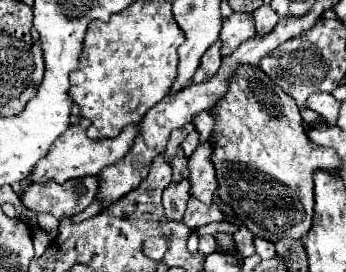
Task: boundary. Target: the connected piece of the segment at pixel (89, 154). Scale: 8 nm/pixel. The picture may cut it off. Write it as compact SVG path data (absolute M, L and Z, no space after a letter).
M83 117L79 119L77 125L71 125L69 131L65 131L65 135L61 135L61 139L57 139L57 143L53 143L53 147L49 149L49 155L45 159L41 159L41 163L37 163L29 181L43 183L43 181L55 179L57 183L65 183L67 179L81 179L87 175L99 175L105 167L121 161L123 155L129 153L135 137L139 135L139 125L127 125L125 131L121 131L113 139L89 139L87 127L89 127L89 121Z

